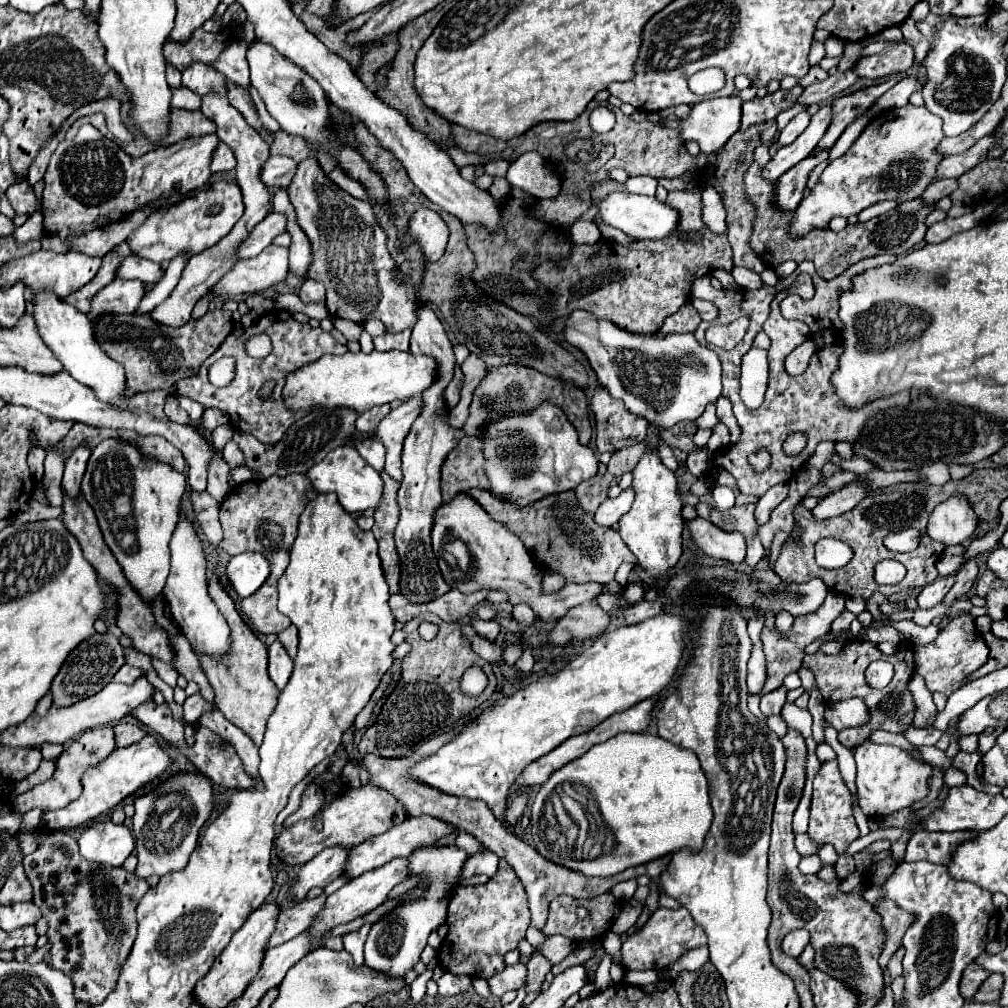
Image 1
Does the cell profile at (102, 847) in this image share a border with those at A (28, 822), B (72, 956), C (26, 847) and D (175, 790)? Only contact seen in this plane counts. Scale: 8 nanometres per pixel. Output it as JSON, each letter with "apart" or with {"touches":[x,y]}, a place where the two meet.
{"A":"apart","B":{"touches":[90,860]},"C":"apart","D":{"touches":[134,840]}}

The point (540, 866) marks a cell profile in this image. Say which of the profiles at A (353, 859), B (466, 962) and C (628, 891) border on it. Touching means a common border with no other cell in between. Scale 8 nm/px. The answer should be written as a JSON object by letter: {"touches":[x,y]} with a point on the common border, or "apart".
{"A":{"touches":[435,818]},"B":{"touches":[522,885]},"C":{"touches":[622,881]}}

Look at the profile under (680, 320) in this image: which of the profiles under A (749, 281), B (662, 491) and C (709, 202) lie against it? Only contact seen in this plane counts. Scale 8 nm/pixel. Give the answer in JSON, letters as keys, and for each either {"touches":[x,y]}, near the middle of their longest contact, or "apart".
{"A":"apart","B":"apart","C":"apart"}

